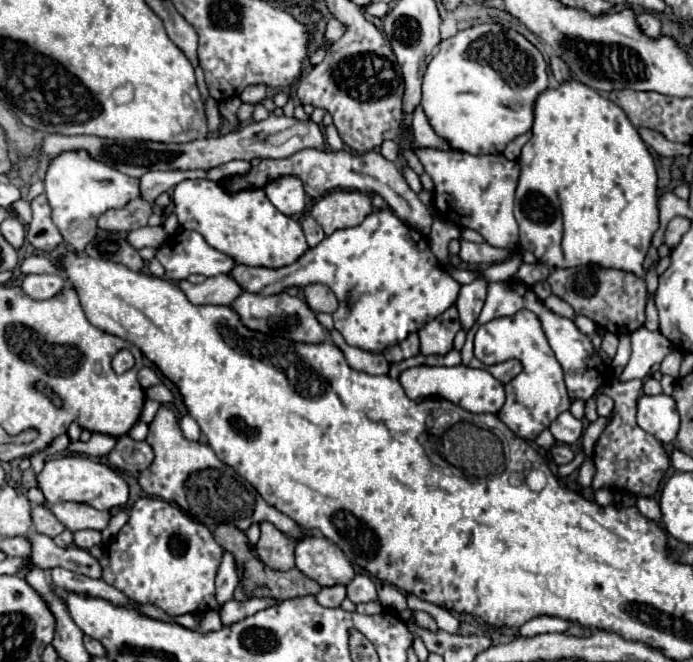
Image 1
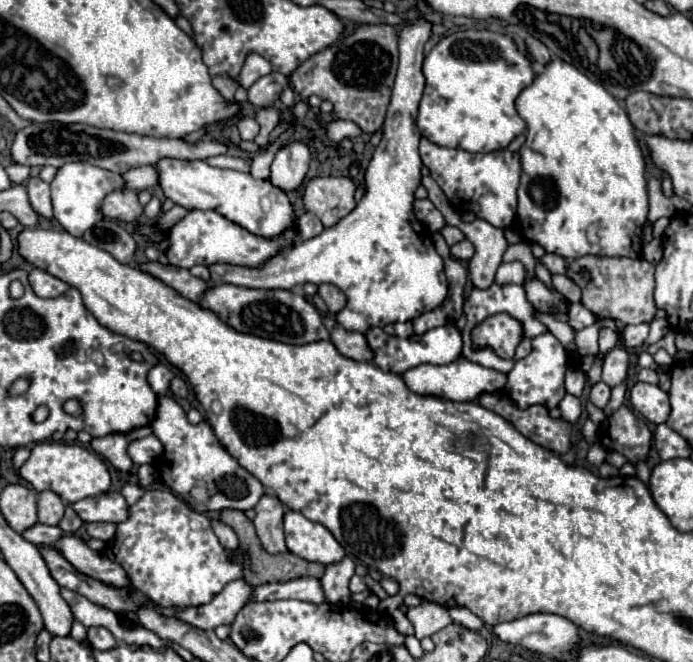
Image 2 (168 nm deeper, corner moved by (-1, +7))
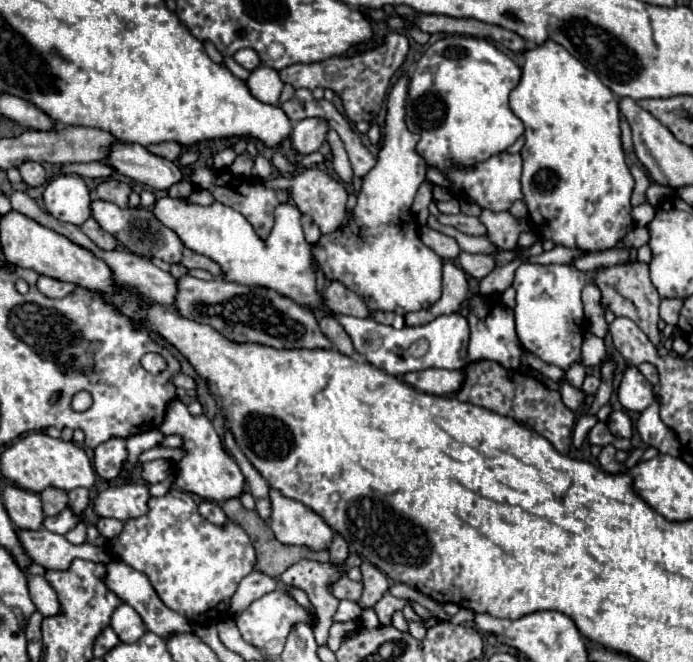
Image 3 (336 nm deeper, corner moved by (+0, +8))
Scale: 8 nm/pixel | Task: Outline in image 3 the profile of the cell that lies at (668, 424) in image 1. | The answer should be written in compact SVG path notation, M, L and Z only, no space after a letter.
M632 366L624 372L624 378L618 388L620 404L630 412L644 412L654 402L652 384Z

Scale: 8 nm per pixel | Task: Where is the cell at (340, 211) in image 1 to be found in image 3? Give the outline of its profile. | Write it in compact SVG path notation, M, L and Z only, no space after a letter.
M308 168L294 176L290 196L300 212L314 218L322 234L338 230L346 220L346 188L318 168Z

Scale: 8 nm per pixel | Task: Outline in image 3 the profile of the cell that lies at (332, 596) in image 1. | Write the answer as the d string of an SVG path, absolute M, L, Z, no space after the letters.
M336 534L336 538L334 538L334 542L332 542L328 552L330 552L330 562L334 566L344 566L346 558L348 558L348 544L342 540L342 536Z

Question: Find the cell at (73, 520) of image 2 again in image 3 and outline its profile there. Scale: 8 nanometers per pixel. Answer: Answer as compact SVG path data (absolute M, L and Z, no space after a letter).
M74 488L68 492L68 506L76 516L82 516L88 506L88 490L86 488Z

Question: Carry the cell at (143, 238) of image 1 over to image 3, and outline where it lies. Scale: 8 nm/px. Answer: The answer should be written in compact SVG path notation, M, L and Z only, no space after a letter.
M196 190L196 192L192 192L192 194L186 198L186 202L188 202L188 204L208 206L208 204L212 204L212 202L214 202L214 198L212 198L212 196L210 196L210 192L206 192L206 190Z

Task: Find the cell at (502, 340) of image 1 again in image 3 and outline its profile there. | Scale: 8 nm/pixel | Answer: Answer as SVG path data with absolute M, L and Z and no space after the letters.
M522 264L514 276L516 288L516 322L518 338L524 350L532 352L544 362L572 364L580 360L580 344L584 340L584 312L580 292L586 284L586 274L570 268L568 264Z

